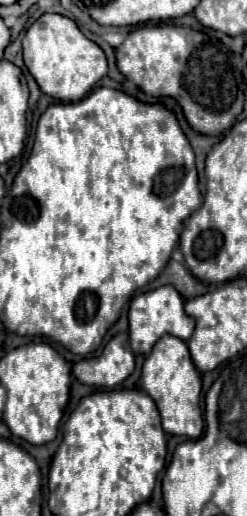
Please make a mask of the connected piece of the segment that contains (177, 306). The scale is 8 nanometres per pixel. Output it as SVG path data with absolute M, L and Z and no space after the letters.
M164 285L164 287L158 287L154 291L136 295L130 303L130 309L128 309L128 321L130 321L132 351L142 353L142 355L148 355L152 351L154 343L164 335L174 335L174 337L188 341L188 337L194 331L194 319L190 319L186 315L184 299L180 297L180 293L172 285Z

